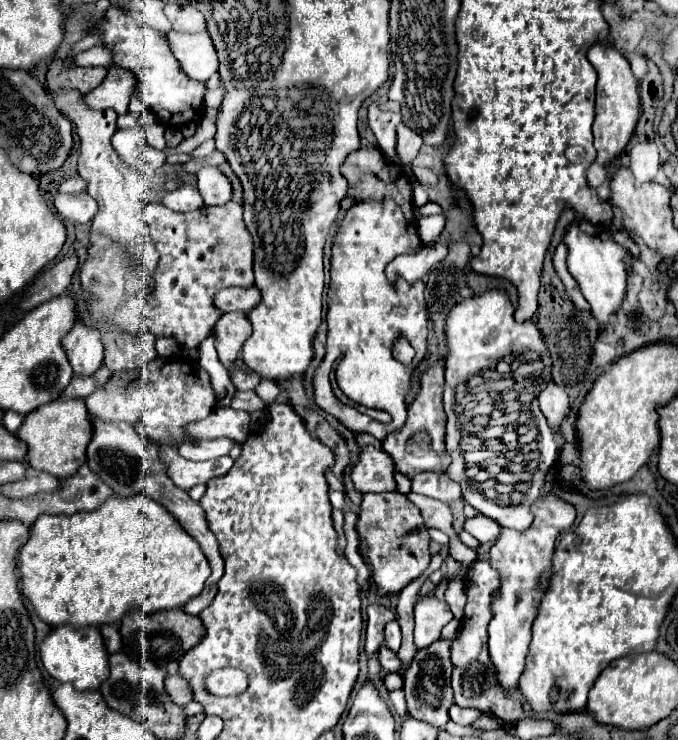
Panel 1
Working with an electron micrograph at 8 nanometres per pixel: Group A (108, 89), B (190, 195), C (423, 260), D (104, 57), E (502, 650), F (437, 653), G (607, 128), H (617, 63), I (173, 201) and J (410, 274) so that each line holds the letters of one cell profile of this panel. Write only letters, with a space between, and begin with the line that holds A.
A
B I
C J
D
E
F
G H

